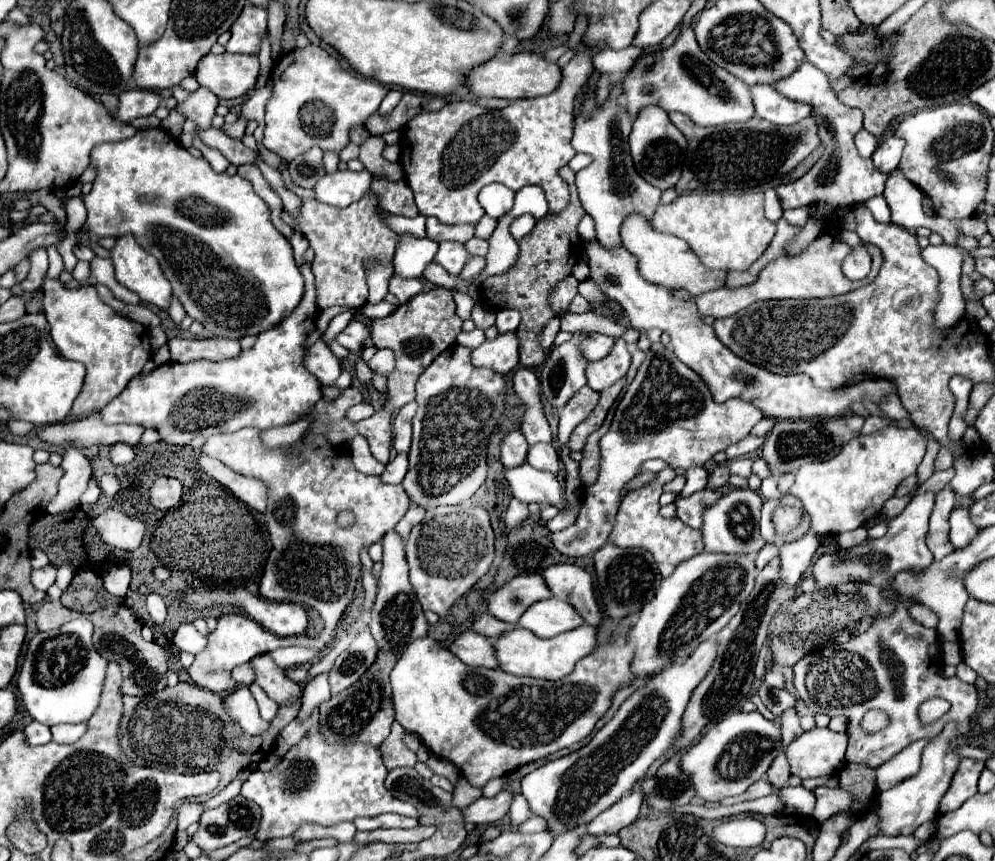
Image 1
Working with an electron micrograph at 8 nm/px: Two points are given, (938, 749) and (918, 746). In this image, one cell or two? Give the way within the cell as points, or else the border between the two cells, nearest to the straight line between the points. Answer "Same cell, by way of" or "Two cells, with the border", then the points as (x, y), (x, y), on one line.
Two cells, with the border (878, 793), (893, 788), (895, 784), (903, 782), (905, 778), (915, 776), (921, 768), (920, 760), (923, 750), (929, 745), (931, 740)

